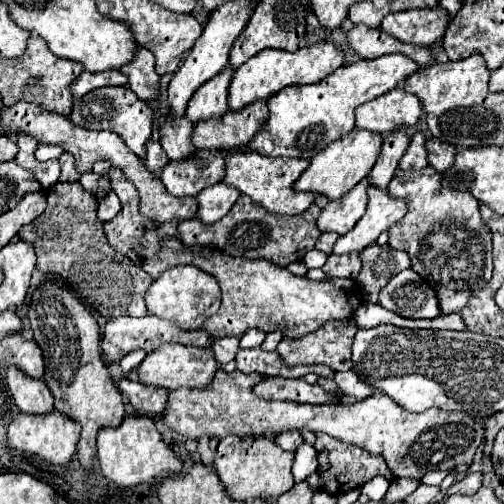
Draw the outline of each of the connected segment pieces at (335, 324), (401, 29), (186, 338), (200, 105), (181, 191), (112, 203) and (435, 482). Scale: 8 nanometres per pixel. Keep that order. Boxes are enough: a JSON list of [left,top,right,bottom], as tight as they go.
[[277,317,357,370],[381,8,451,46],[101,316,213,362],[185,64,233,122],[161,150,231,196],[99,192,121,222],[421,470,451,486]]

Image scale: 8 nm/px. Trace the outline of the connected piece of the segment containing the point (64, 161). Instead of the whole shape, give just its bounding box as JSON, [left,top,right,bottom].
[59,154,79,182]

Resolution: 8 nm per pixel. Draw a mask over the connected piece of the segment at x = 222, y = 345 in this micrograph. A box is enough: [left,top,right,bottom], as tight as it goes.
[211,338,239,364]

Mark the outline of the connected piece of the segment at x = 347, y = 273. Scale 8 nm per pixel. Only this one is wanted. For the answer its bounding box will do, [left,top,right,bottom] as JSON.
[322,254,362,279]

